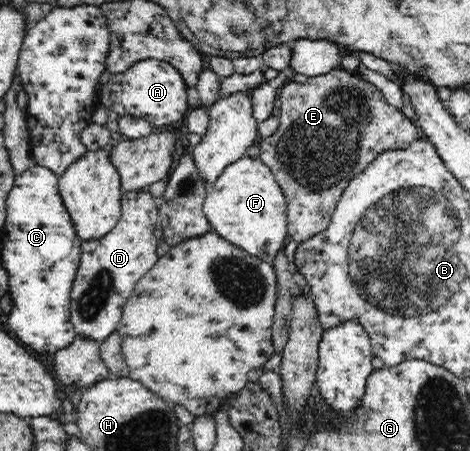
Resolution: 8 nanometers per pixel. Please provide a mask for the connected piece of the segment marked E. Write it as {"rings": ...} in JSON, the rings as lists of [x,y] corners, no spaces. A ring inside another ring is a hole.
{"rings":[[[340,67],[311,77],[306,83],[287,83],[280,89],[277,101],[280,108],[278,129],[266,138],[259,138],[257,144],[260,158],[285,192],[288,239],[297,244],[325,232],[351,179],[374,161],[381,151],[406,147],[412,140],[422,137],[413,120],[388,103],[374,84],[364,81],[355,71]]]}

